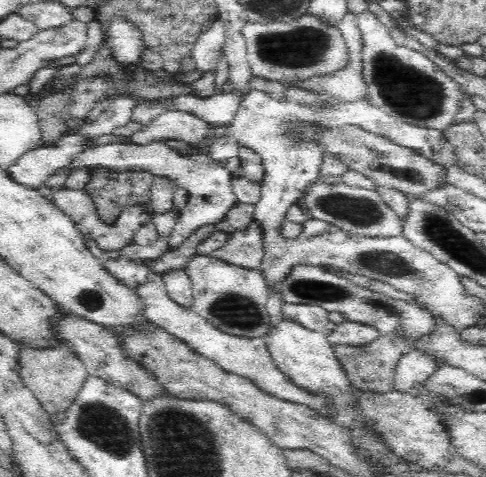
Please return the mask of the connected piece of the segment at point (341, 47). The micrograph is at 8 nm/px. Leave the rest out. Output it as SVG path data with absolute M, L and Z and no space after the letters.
M306 11L306 14L289 20L272 20L272 22L246 22L242 28L242 36L247 44L247 54L252 80L260 78L264 81L276 82L278 85L296 86L302 88L308 81L316 77L325 77L350 64L350 51L335 19L320 18L319 15Z

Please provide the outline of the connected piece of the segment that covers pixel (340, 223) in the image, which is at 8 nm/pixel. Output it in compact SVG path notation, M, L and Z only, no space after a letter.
M320 181L310 186L303 197L314 219L329 222L347 233L366 238L396 238L403 234L403 220L382 201L376 190L355 188L342 183L328 186Z

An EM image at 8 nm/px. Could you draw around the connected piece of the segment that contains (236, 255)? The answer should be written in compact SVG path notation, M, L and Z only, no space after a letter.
M256 223L246 230L229 233L230 240L224 248L212 252L209 256L236 266L259 268L264 255L262 231Z

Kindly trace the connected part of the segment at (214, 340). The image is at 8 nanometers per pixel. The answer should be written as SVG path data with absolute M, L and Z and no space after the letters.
M106 260L104 265L116 278L122 279L128 286L135 287L139 293L143 295L144 302L147 303L147 317L159 328L166 329L170 334L175 334L178 338L184 339L192 348L199 351L206 358L212 359L224 370L232 371L236 374L244 375L244 378L250 378L256 383L260 389L268 391L278 398L291 399L292 402L303 402L313 409L320 412L320 401L316 401L316 397L310 397L308 394L302 394L284 373L276 366L273 356L264 340L257 338L256 340L248 340L240 337L230 337L224 332L215 329L210 322L198 316L194 311L186 309L170 299L166 293L165 282L163 277L150 271L144 262L132 260Z

